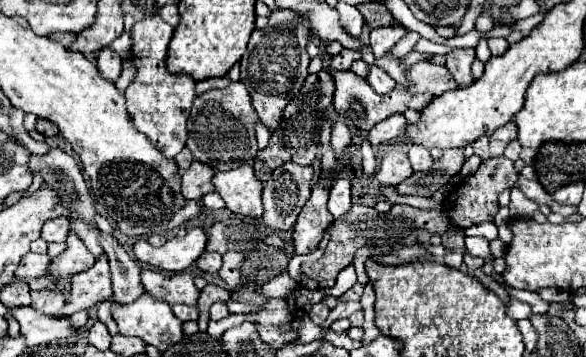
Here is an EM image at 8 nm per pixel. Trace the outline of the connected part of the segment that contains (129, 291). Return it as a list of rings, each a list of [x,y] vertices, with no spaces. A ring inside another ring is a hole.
[[[109,233],[101,235],[101,243],[103,243],[103,249],[111,263],[113,293],[115,293],[113,301],[133,303],[145,291],[141,285],[141,279],[139,279],[141,267],[127,255],[127,251],[115,241],[113,235],[109,235]]]

